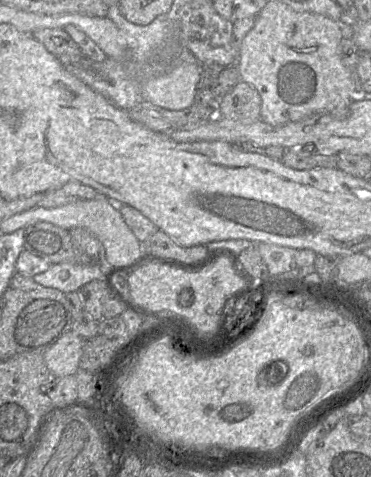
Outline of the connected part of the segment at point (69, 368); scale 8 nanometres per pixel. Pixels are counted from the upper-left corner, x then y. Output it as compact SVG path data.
M69 330L43 352L44 361L55 378L75 375L79 370L83 340L75 332Z

